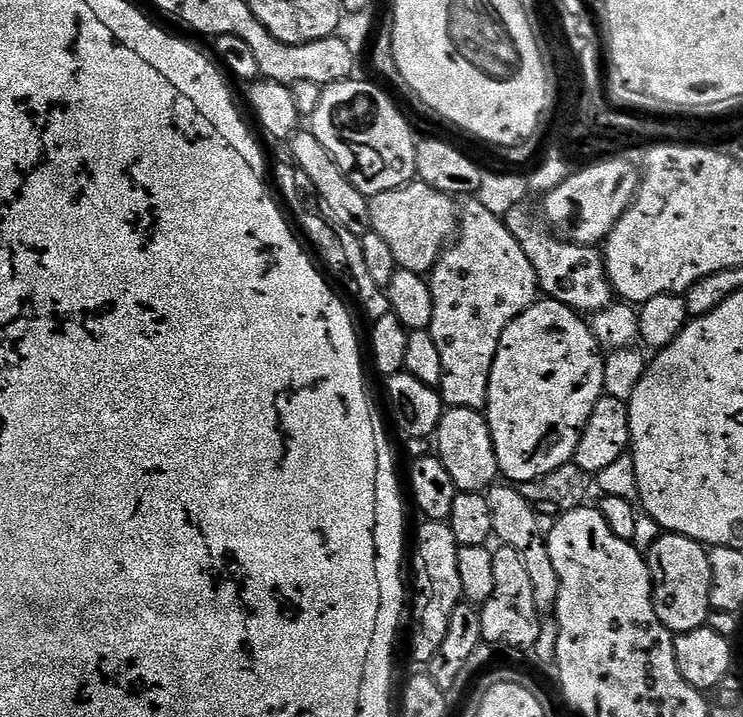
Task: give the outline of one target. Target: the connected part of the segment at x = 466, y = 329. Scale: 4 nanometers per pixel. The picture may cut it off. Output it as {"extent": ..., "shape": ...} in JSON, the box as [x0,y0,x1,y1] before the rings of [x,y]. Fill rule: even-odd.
{"extent":[428,198,540,409],"shape":[[[470,198],[459,209],[458,231],[432,268],[428,285],[434,298],[430,331],[442,358],[440,398],[448,408],[487,409],[490,370],[494,366],[494,354],[498,354],[502,330],[538,299],[540,283],[534,274],[534,266],[530,266],[530,258],[526,258],[522,246],[518,246],[518,238],[510,233],[503,219],[489,212],[477,198]]]}

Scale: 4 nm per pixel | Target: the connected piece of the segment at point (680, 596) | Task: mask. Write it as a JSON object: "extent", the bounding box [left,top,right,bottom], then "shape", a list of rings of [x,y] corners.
{"extent":[646,532,713,634],"shape":[[[664,532],[654,546],[647,549],[646,556],[652,569],[652,601],[658,618],[669,632],[679,634],[698,630],[708,622],[708,613],[713,611],[710,602],[709,549],[677,532]]]}

